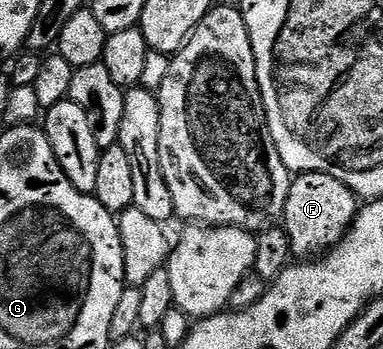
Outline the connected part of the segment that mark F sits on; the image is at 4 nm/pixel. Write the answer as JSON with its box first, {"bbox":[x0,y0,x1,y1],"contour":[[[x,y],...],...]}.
{"bbox":[282,173,358,259],"contour":[[[296,173],[282,218],[293,254],[300,259],[316,259],[336,246],[356,218],[358,204],[352,189],[332,173]]]}

